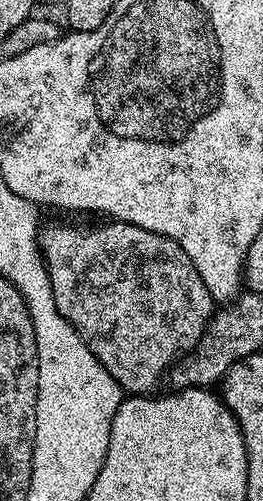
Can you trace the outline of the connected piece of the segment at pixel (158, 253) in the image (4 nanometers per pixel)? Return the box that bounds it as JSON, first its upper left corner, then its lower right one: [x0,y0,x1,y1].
[40,221,216,395]

